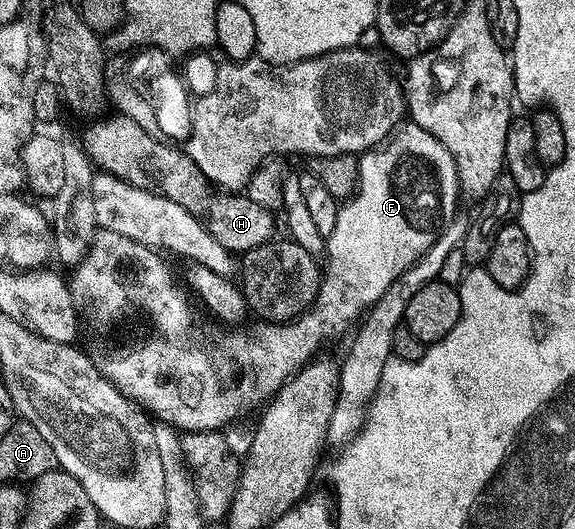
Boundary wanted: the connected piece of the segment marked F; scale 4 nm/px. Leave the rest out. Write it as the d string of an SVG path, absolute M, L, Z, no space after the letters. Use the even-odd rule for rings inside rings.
M413 124L403 125L393 137L383 142L381 146L365 151L358 158L358 188L353 197L339 205L338 215L336 216L336 228L332 228L332 232L325 239L324 255L326 254L326 266L324 262L322 284L318 288L318 296L313 307L293 322L285 324L258 324L255 330L250 330L247 334L230 334L227 336L226 342L214 342L211 346L202 346L201 340L198 339L198 334L194 331L194 314L190 311L190 306L186 303L185 296L178 291L178 286L174 283L174 278L170 275L170 270L166 267L165 260L161 258L163 255L157 249L140 244L136 240L128 240L128 236L120 236L120 232L102 230L94 235L92 245L92 258L94 256L94 294L80 294L80 292L74 294L74 311L78 314L80 330L84 338L86 334L84 349L89 354L90 359L94 361L94 367L117 388L118 393L129 398L130 401L138 403L143 411L149 412L159 423L169 423L182 432L192 430L221 431L223 428L226 428L222 426L228 425L241 410L246 410L253 404L254 386L260 393L266 394L265 396L273 395L282 387L282 383L287 378L293 378L307 362L311 361L319 353L317 350L322 338L330 338L333 334L342 334L351 325L350 330L366 314L367 310L380 300L380 296L384 295L388 286L409 266L413 265L422 254L428 252L430 246L441 236L443 227L455 216L456 211L459 209L457 208L458 202L460 203L458 173L448 148L444 148L444 144L440 144L440 140L436 136L432 136L430 131Z

